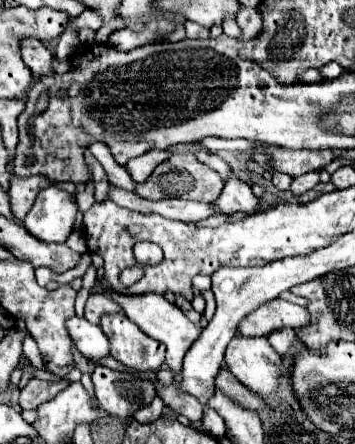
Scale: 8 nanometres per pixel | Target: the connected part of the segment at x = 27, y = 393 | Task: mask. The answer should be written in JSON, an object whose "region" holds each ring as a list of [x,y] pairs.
{"region":[[[30,379],[28,385],[24,389],[20,389],[20,407],[22,409],[36,409],[40,403],[50,401],[66,387],[68,387],[68,379],[60,379],[60,381]]]}

